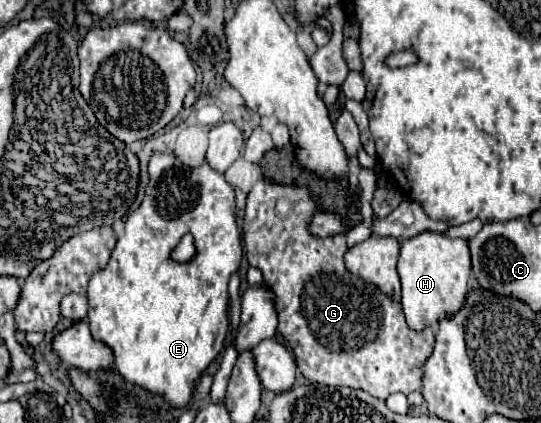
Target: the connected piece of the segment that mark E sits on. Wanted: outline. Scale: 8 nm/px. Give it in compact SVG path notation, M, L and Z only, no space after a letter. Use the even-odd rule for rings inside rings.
M166 153L166 155L152 155L150 159L150 183L146 187L146 197L142 201L142 205L138 207L138 211L130 213L126 217L124 223L124 235L116 241L116 247L112 251L112 257L108 261L108 265L94 273L88 285L88 325L92 331L92 337L96 341L102 341L104 345L108 345L114 353L114 369L118 373L118 377L122 377L124 381L136 385L136 387L144 387L144 391L156 393L160 395L170 407L186 407L192 403L192 395L196 389L196 381L202 377L202 373L206 371L206 367L216 359L216 355L222 351L224 347L224 339L228 335L228 281L232 277L232 273L236 273L240 259L242 259L242 241L240 241L240 231L236 225L236 215L234 215L234 187L230 183L226 183L224 175L220 175L218 171L214 171L208 163L202 163L198 169L186 169L182 167L182 163L176 159L174 153ZM192 233L196 239L196 257L188 263L178 263L170 257L170 251L178 245L180 237Z

